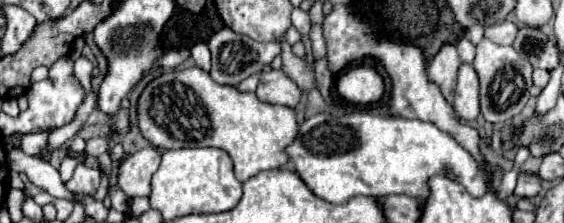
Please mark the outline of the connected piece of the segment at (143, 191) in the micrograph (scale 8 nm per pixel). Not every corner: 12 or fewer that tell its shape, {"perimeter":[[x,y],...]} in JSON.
{"perimeter":[[156,149],[122,161],[118,187],[128,199],[150,197],[160,165]]}

